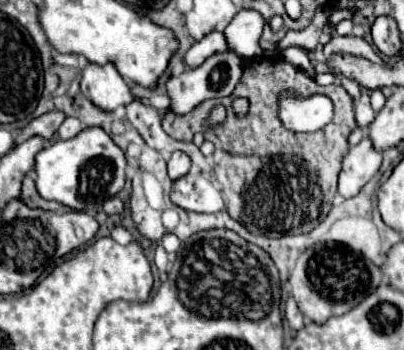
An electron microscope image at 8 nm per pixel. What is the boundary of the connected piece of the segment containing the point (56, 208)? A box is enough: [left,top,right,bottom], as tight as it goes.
[21,176,63,212]

